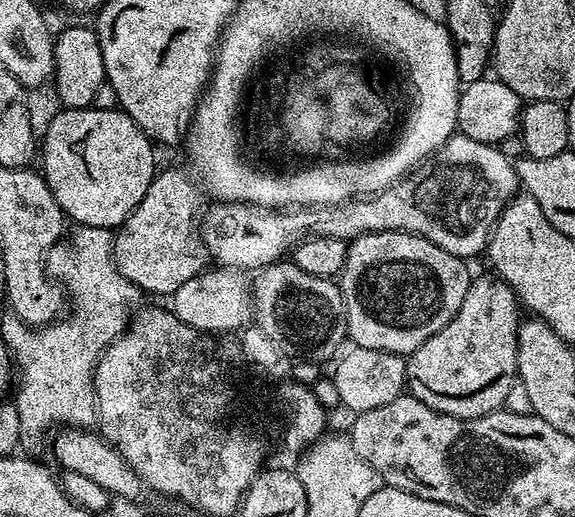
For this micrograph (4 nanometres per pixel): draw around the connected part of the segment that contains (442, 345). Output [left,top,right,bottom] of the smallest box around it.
[406,275,522,419]

